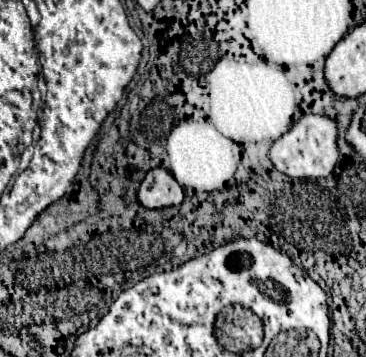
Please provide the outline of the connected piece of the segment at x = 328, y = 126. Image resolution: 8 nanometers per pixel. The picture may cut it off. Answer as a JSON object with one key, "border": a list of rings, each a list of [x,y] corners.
{"border":[[[306,115],[296,121],[282,137],[278,137],[268,153],[272,165],[291,178],[318,179],[325,178],[334,171],[340,155],[338,155],[338,131],[336,121],[320,115]]]}

